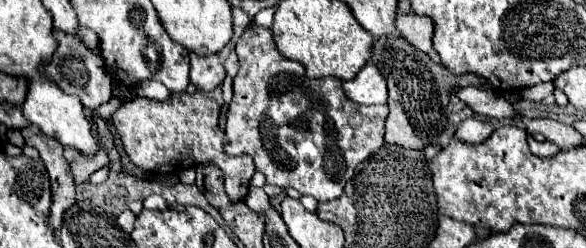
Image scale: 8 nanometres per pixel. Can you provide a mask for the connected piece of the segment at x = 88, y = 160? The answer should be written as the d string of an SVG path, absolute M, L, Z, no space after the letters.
M92 124L92 134L98 140L98 152L94 156L86 156L86 154L82 154L80 150L74 150L74 148L66 148L64 150L64 156L66 156L66 160L68 160L70 168L72 168L76 184L88 182L92 172L104 168L110 162L108 160L108 150L100 146L100 134L98 134L98 126L96 124Z

